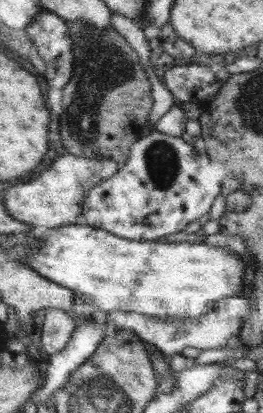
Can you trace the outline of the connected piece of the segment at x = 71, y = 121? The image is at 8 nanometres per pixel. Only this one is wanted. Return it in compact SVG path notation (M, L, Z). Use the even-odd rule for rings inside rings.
M65 21L72 39L74 55L73 75L64 85L63 115L59 121L59 133L63 147L70 154L89 159L114 159L119 164L129 157L131 146L142 136L141 130L147 125L153 98L151 84L141 67L137 52L113 27L98 31L85 23Z

